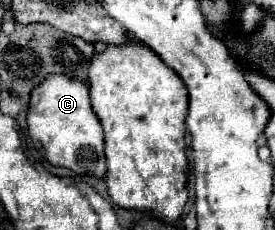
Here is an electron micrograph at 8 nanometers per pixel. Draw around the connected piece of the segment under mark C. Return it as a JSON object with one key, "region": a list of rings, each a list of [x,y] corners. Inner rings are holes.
{"region":[[[50,74],[30,92],[27,110],[29,135],[35,147],[54,166],[70,168],[76,174],[90,174],[102,178],[104,162],[104,134],[96,112],[90,106],[88,86],[82,80],[64,74]]]}

